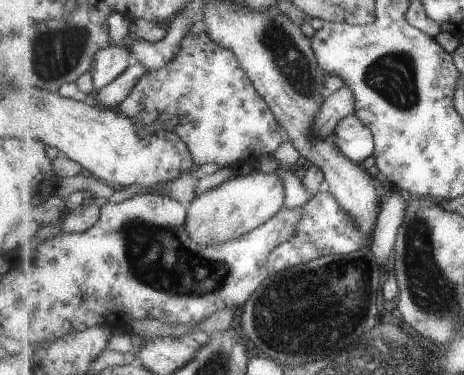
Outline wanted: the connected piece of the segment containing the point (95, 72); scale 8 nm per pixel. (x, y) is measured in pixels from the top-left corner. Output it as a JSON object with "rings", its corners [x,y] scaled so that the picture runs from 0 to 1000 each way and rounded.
{"rings":[[[241,115],[213,133],[203,152],[198,184],[200,237],[222,237],[239,216],[269,195],[287,171],[287,152],[276,125]]]}

